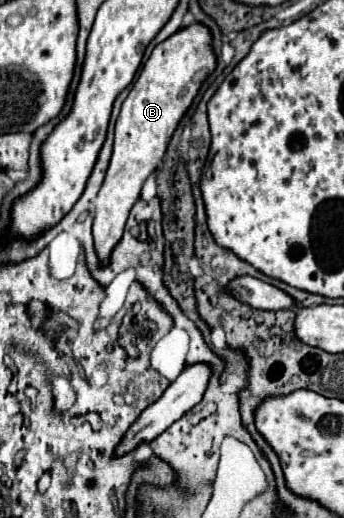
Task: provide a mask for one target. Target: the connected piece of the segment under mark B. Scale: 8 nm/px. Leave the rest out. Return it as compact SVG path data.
M191 23L161 41L145 61L133 89L121 105L115 123L115 143L111 163L97 195L93 221L95 251L101 261L107 261L111 249L123 235L123 227L133 203L139 199L145 179L159 167L167 145L181 117L191 107L201 83L213 73L217 57L213 53L211 31L203 23Z

